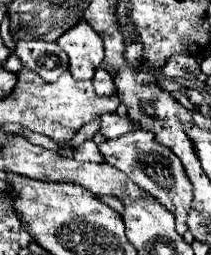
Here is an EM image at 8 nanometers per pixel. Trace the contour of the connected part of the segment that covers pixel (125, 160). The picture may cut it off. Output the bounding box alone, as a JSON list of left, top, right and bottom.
[99,130,193,234]

